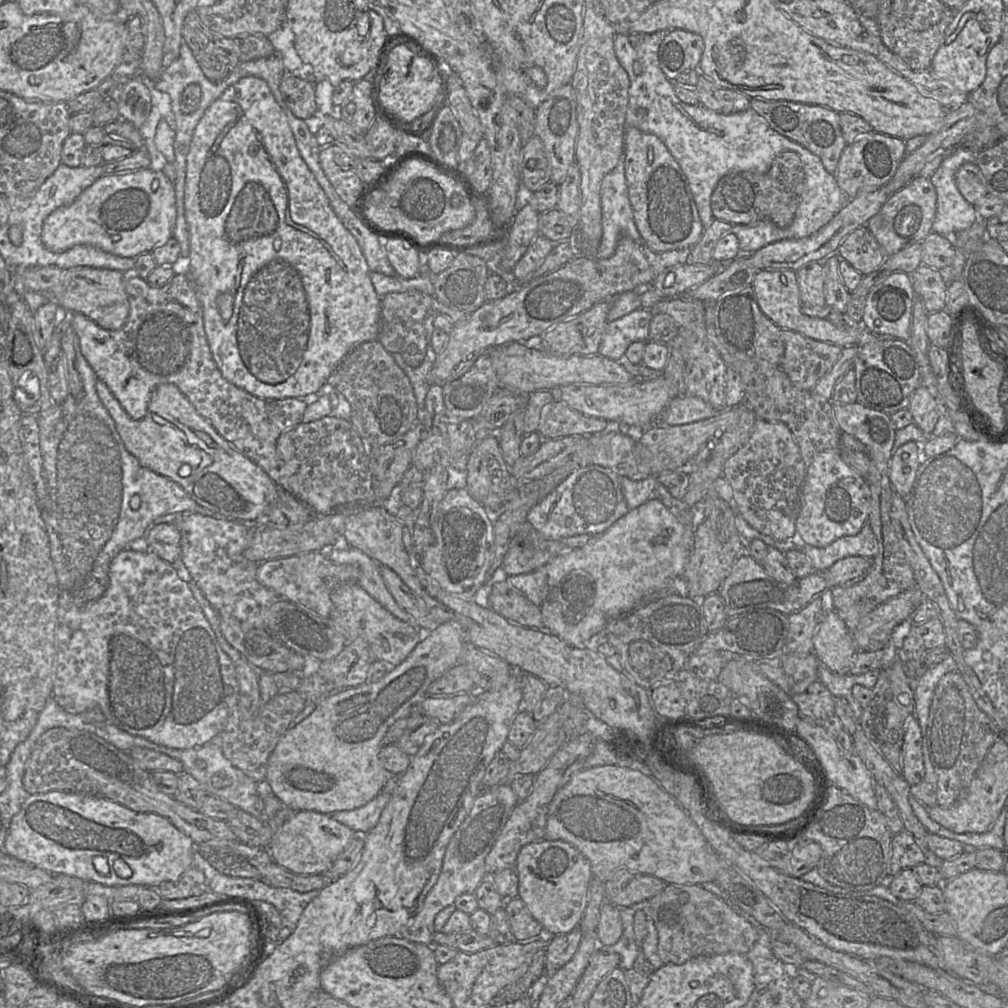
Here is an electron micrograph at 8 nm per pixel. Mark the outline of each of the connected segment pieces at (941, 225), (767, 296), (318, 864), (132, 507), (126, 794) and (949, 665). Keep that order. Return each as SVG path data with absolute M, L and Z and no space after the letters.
M956 149L929 177L937 195L931 232L952 235L968 229L977 220L975 206L964 199L955 183L955 173L959 167L974 163L975 157L975 152Z
M793 269L759 270L754 276L751 286L761 311L781 329L793 330L806 337L841 347L862 346L882 337L869 331L861 323L837 326L829 320L804 314L799 299L795 270Z
M295 811L273 834L267 850L272 861L298 875L324 875L349 844L354 831L331 815L316 811Z
M75 351L75 368L82 383L81 394L68 395L59 405L41 410L36 415L36 418L39 426L40 449L43 458L43 473L46 485L46 495L41 515L49 537L50 554L58 579L59 597L61 597L64 602L71 602L71 604L76 606L84 606L98 600L107 590L109 586L109 567L116 555L123 550L127 550L133 541L146 537L149 528L156 523L156 520L161 516L177 513L199 513L215 519L225 518L220 514L213 513L198 505L179 484L141 465L139 460L126 449L124 444L121 443L121 438L117 434L114 421L97 395L97 376L87 360L81 354L81 351Z
M52 728L45 733L43 733L35 745L33 746L33 749L31 751L30 758L28 759L26 770L24 774L23 779L23 785L24 789L30 794L41 794L41 793L47 793L51 791L63 791L63 792L72 792L72 793L79 793L79 794L87 794L87 795L93 795L102 797L105 799L108 799L110 801L113 801L115 803L118 803L134 812L137 813L154 813L157 815L160 815L162 817L167 818L179 831L183 832L186 836L188 836L194 843L195 846L199 846L205 842L208 842L210 840L227 840L227 841L234 841L237 840L234 832L230 828L228 821L221 821L216 820L210 817L205 816L202 814L199 810L191 809L182 803L180 803L178 800L176 800L175 797L168 796L164 793L162 793L154 784L151 773L147 770L144 770L138 766L138 764L129 756L127 752L124 752L118 748L116 748L111 743L107 742L103 738L97 736L94 733L89 733L81 730L71 730L66 728Z
M951 654L941 663L924 668L922 675L914 683L915 718L922 730L922 740L925 736L929 710L933 699L934 691L942 677L952 671L957 670L957 664Z

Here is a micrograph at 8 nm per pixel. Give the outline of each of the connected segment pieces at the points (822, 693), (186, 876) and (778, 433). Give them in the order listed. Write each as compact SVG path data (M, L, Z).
M819 680L800 694L790 696L805 719L820 723L834 715L835 697Z
M192 866L178 879L160 884L157 890L162 899L175 900L207 893L209 887L203 872Z
M757 419L747 441L726 460L722 477L733 489L737 513L760 533L784 541L796 538L795 523L807 466L786 424Z

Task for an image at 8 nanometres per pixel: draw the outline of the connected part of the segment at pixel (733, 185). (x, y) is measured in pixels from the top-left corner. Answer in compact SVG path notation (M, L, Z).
M793 151L780 153L765 173L735 170L725 174L716 184L711 195L711 211L714 219L731 225L751 224L770 220L778 227L787 227L799 205L804 185L804 168L800 157Z

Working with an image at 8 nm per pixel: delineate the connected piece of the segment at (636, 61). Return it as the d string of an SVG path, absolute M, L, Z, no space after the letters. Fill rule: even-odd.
M660 30L654 33L647 33L647 37L641 37L643 33L632 33L630 36L624 32L617 32L614 37L614 51L620 65L628 74L639 74L643 70L645 50L638 48L646 48L645 44L649 45L649 39L666 30Z

